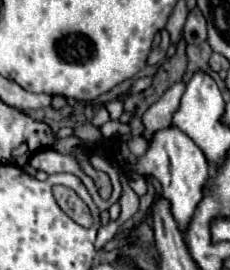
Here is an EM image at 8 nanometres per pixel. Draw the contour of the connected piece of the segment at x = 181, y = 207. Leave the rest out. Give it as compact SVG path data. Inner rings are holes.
M168 126L168 128L154 132L152 140L148 142L146 154L138 158L134 172L142 176L150 174L162 184L164 196L172 202L172 214L178 220L180 232L184 232L196 210L196 204L204 196L204 184L210 176L210 164L208 164L206 154L202 154L202 150L198 150L194 140L188 138L182 130L178 130L176 126Z

